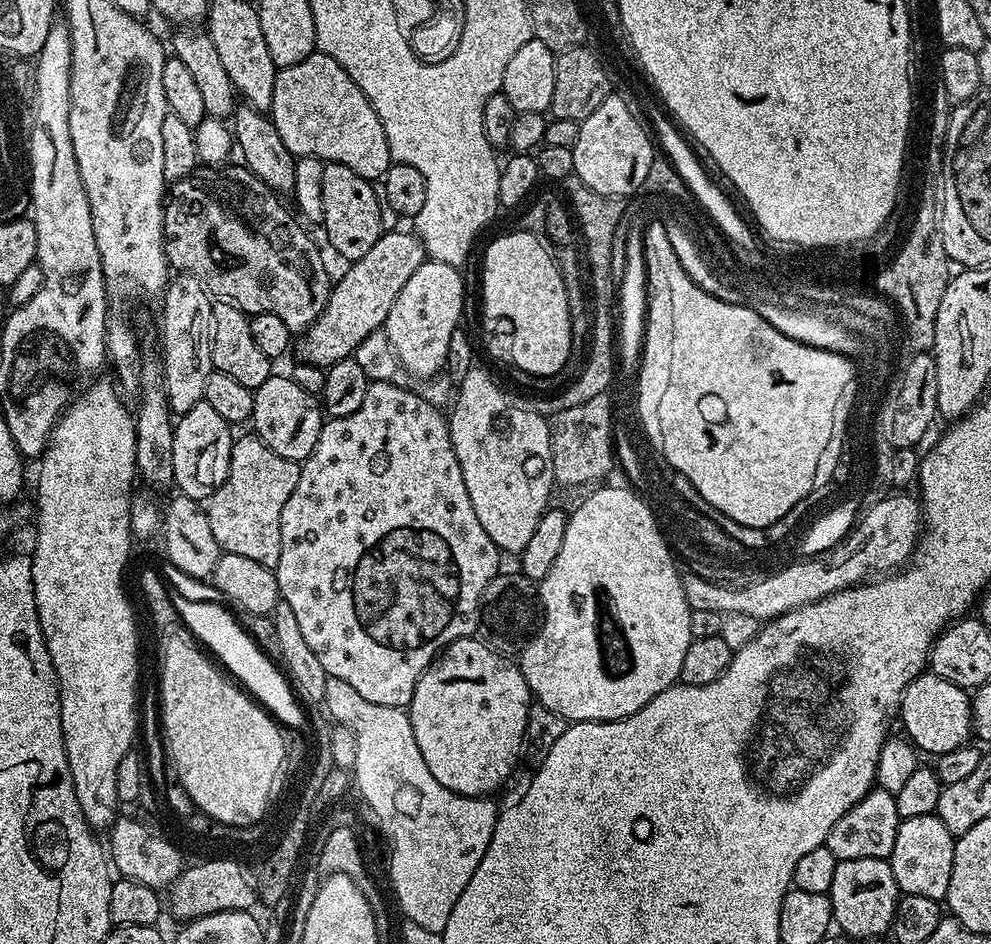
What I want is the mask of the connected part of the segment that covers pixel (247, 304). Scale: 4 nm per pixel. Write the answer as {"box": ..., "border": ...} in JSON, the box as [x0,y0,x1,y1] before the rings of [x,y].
{"box":[164,166,334,334],"border":[[[204,166],[193,172],[192,175],[177,180],[171,185],[170,195],[167,197],[164,206],[164,253],[169,265],[177,273],[198,278],[198,282],[202,282],[217,301],[232,304],[235,308],[240,308],[248,313],[249,317],[257,316],[258,314],[278,314],[278,318],[282,318],[282,322],[286,322],[286,326],[292,333],[299,334],[306,331],[318,318],[318,314],[322,314],[322,310],[328,301],[328,296],[332,293],[334,283],[333,277],[328,277],[328,268],[324,265],[324,260],[320,257],[320,252],[316,249],[315,242],[304,233],[305,225],[291,211],[288,213],[280,205],[281,197],[277,193],[270,191],[253,172],[249,172],[243,166],[226,169],[224,176],[218,171],[220,170],[215,167]]]}

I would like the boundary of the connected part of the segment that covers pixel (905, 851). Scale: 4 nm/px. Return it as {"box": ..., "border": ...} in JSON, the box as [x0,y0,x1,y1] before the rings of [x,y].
{"box":[890,814,955,901],"border":[[[935,814],[901,820],[890,857],[894,882],[901,893],[943,901],[950,890],[950,870],[954,866],[955,849],[955,839],[950,838],[946,826]]]}

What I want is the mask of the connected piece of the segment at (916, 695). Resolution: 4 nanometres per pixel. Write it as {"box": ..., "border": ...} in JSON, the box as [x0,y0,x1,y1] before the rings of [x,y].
{"box":[898,670,974,758],"border":[[[931,670],[921,672],[906,686],[900,699],[898,720],[904,723],[903,735],[921,753],[929,752],[932,758],[965,747],[974,736],[969,693],[954,686],[954,682],[946,682],[946,678],[938,678]]]}

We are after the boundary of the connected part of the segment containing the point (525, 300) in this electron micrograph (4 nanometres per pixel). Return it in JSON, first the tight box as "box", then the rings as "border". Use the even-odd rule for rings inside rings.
{"box":[482,230,573,376],"border":[[[517,230],[509,236],[500,236],[485,250],[482,308],[504,312],[516,320],[516,360],[520,360],[522,370],[529,371],[533,376],[555,376],[569,367],[573,320],[567,306],[566,286],[553,260],[553,253],[539,244],[529,232]]]}

